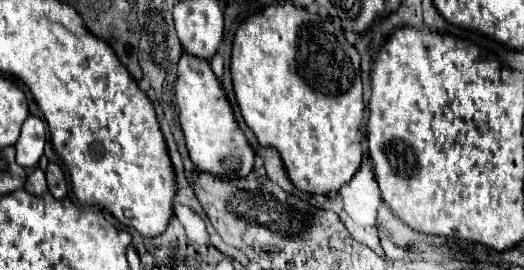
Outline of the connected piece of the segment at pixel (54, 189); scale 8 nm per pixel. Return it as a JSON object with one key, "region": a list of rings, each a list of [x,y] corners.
{"region":[[[49,164],[47,170],[45,170],[45,176],[47,176],[47,186],[49,186],[49,192],[57,198],[65,198],[67,196],[67,184],[65,184],[65,176],[63,176],[63,170],[57,166],[57,164]]]}

